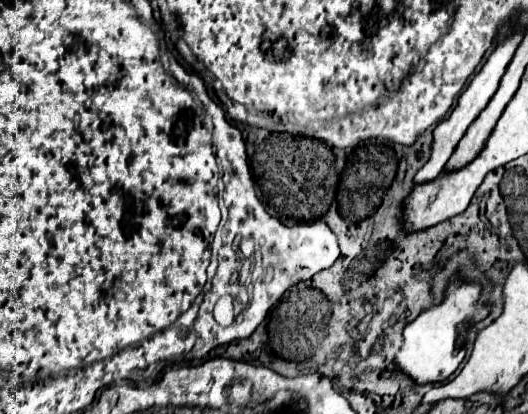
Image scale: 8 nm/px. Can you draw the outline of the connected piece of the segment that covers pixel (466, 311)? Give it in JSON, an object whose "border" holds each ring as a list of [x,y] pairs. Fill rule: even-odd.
{"border":[[[450,282],[446,290],[444,302],[424,310],[414,322],[404,328],[404,344],[396,356],[396,364],[402,372],[406,372],[414,382],[442,382],[446,380],[458,364],[464,360],[464,346],[456,348],[456,338],[474,322],[482,320],[488,314],[488,306],[478,304],[480,300],[480,286],[472,282]]]}

